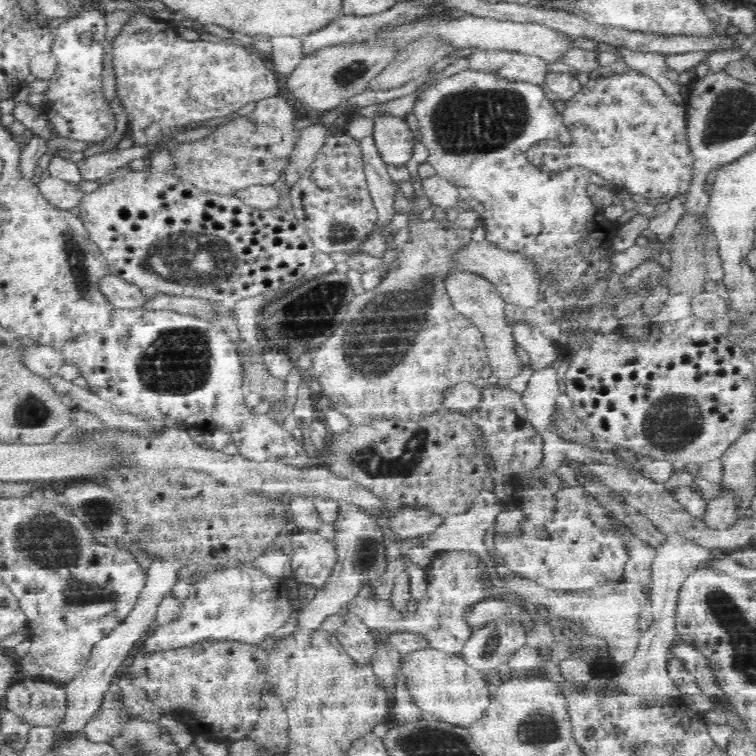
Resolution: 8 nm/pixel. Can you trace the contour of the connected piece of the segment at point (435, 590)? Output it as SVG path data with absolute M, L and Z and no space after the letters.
M440 552L436 554L426 570L427 591L417 602L416 611L407 611L400 614L393 610L389 600L381 600L367 597L354 597L344 606L344 610L356 614L360 620L370 629L390 629L392 632L404 631L420 633L431 642L432 647L441 652L451 655L460 655L472 632L470 627L463 621L463 614L466 609L475 602L483 601L486 598L498 597L493 592L491 595L486 591L486 586L482 581L482 569L480 569L480 559L469 552Z

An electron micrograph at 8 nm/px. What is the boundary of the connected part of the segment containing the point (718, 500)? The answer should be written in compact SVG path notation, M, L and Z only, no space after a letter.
M721 483L722 490L714 499L710 499L704 514L704 524L711 529L730 528L738 520L740 505L736 495L724 487Z

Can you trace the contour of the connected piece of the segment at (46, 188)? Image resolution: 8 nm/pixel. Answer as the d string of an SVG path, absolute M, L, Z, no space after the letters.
M49 177L36 186L44 199L59 210L68 211L78 207L85 196L79 183L71 184L58 178Z

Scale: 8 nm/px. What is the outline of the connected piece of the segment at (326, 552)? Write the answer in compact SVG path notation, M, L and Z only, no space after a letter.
M317 531L292 532L291 568L294 579L318 590L329 577L336 557L335 541L321 537Z

